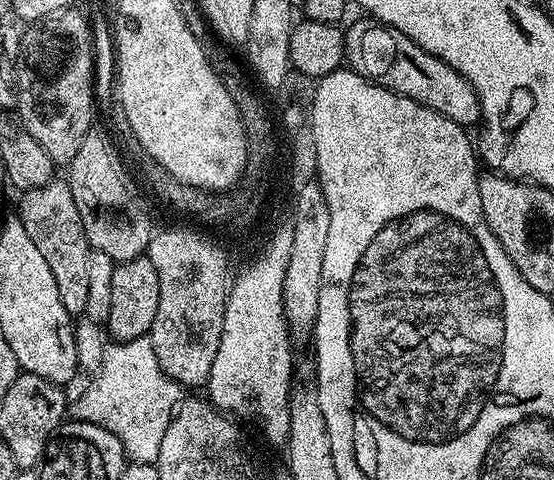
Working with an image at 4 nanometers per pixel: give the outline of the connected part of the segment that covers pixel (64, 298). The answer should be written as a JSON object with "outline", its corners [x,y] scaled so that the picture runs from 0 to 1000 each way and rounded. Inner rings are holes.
{"outline":[[[99,373],[76,394],[45,396],[38,410],[29,450],[43,465],[43,481],[51,481],[72,531],[79,531],[79,548],[87,548],[94,573],[101,573],[108,631],[116,631],[128,656],[153,654],[159,631],[159,540],[166,521],[144,465],[144,440],[137,431],[137,415],[130,415],[125,383],[117,375]]]}

